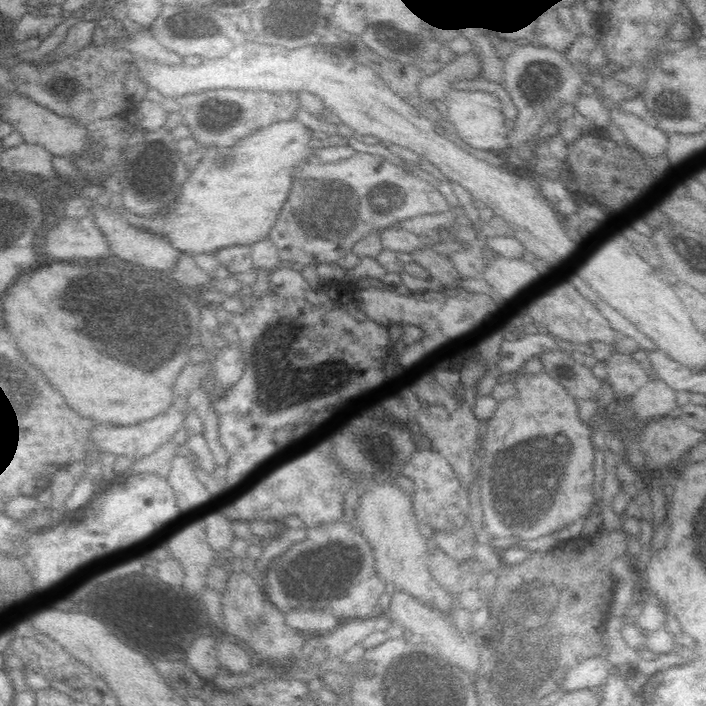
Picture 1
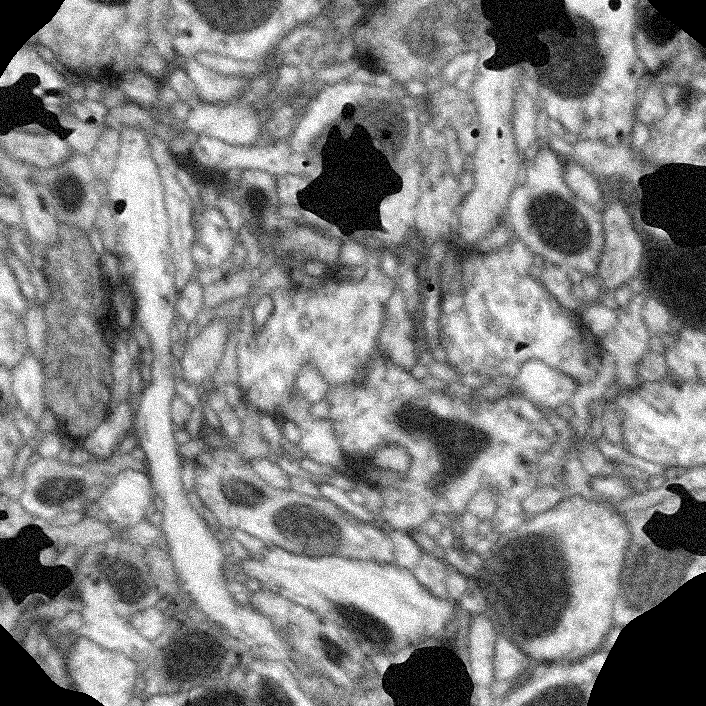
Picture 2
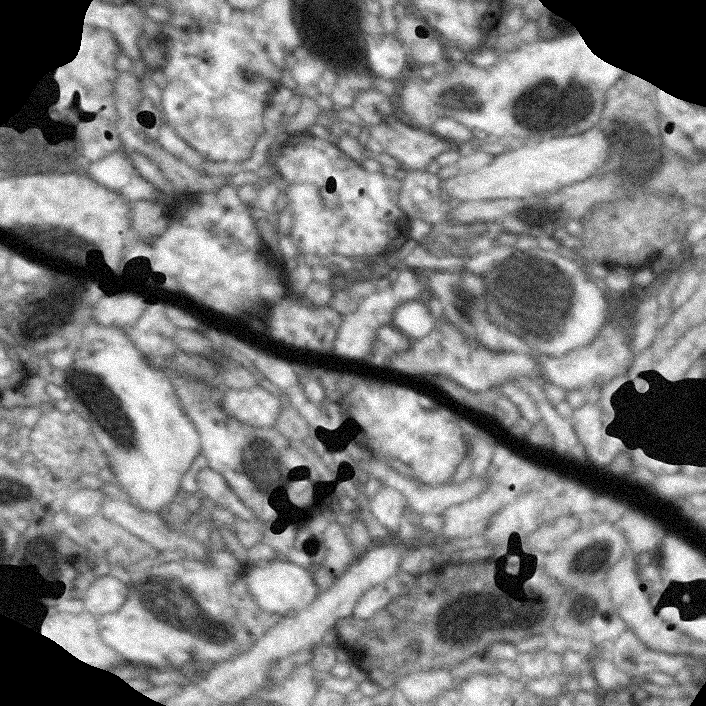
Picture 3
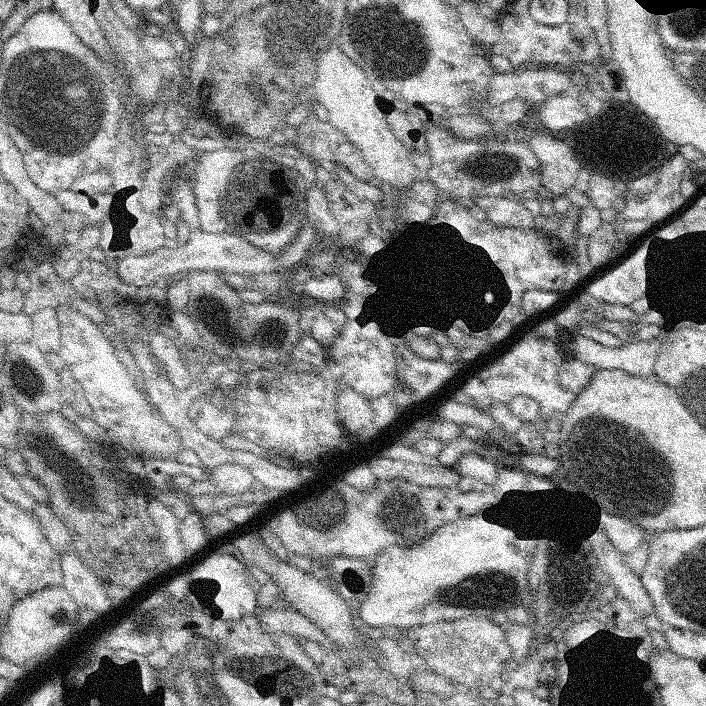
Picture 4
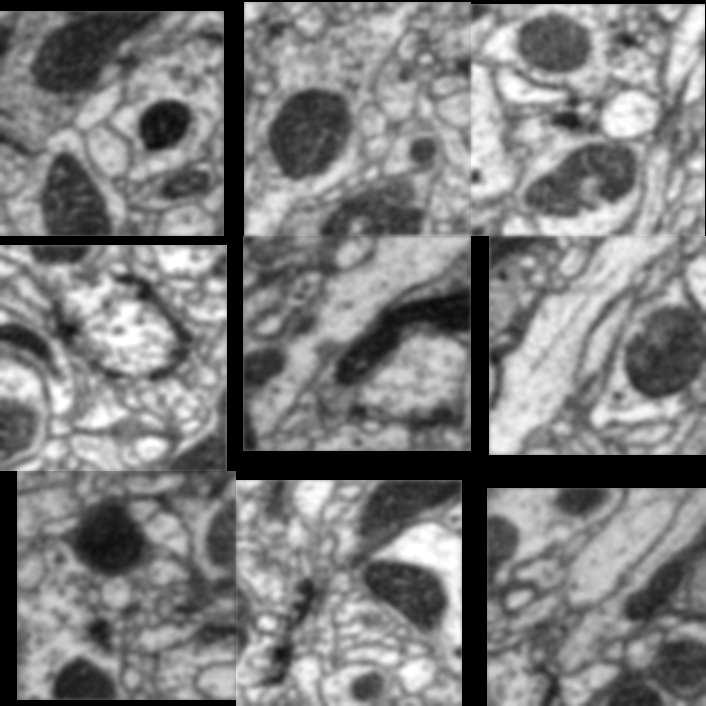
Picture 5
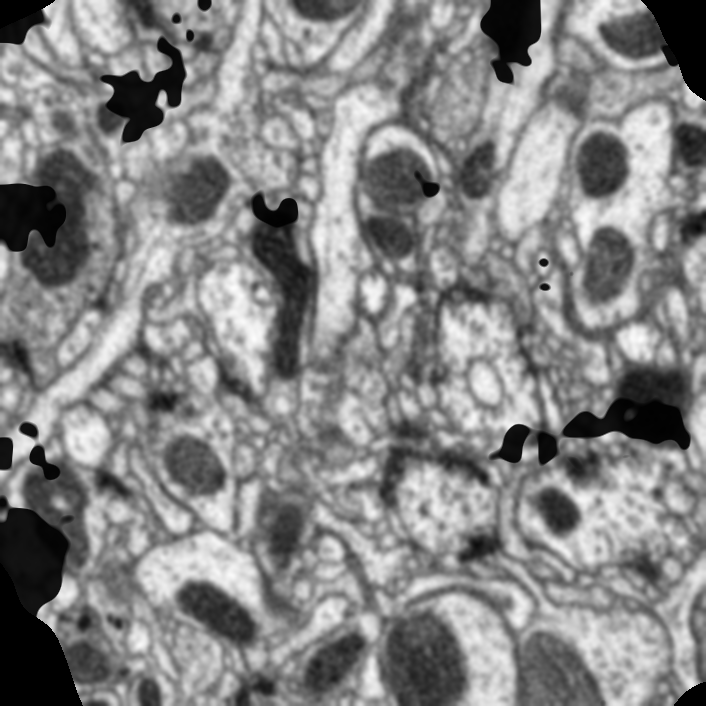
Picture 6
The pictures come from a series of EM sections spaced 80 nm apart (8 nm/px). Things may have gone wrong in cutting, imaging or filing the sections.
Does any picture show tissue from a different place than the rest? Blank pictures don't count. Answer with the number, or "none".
none

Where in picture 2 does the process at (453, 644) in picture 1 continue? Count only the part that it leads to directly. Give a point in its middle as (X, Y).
(524, 125)

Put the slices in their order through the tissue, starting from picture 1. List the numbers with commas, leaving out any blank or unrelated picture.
1, 2, 4, 3, 6, 5

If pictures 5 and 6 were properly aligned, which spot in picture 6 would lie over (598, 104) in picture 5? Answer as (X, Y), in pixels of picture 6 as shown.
(112, 454)

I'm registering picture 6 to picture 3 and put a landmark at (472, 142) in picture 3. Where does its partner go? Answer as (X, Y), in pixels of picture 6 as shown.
(562, 235)

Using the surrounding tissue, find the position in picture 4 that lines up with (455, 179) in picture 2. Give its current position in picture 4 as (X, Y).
(363, 195)

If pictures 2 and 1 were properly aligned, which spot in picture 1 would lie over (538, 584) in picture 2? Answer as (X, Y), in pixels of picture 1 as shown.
(116, 315)

